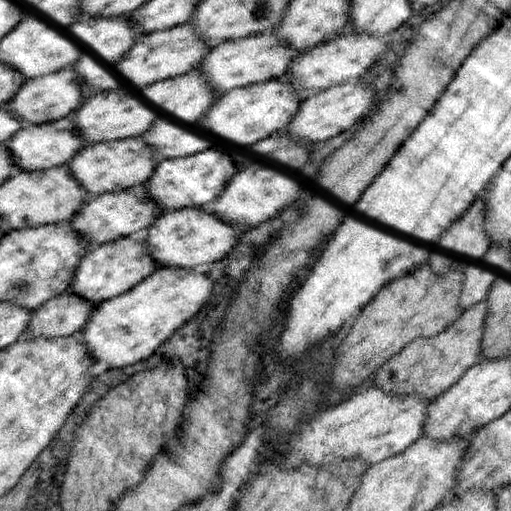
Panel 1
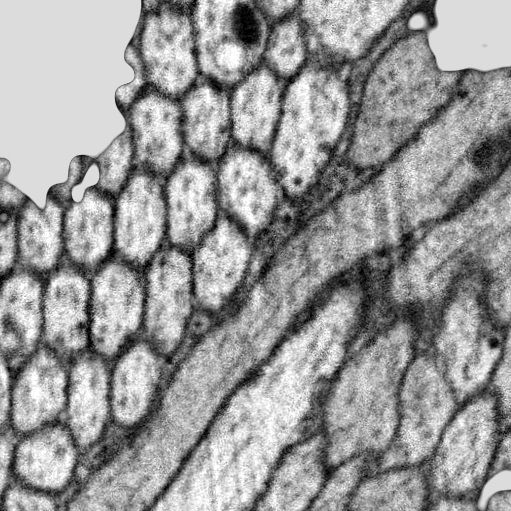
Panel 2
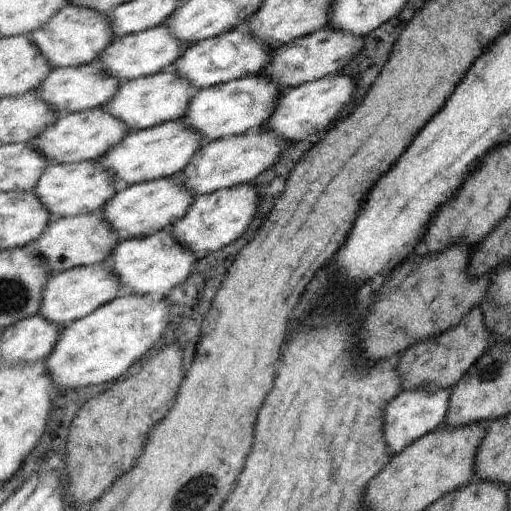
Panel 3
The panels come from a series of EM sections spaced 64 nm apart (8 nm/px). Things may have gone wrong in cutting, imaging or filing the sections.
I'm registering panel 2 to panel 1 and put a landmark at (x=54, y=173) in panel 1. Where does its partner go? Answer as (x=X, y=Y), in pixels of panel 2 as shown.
(x=149, y=84)

